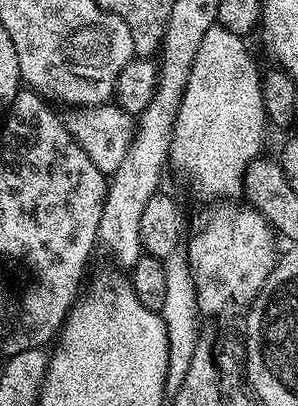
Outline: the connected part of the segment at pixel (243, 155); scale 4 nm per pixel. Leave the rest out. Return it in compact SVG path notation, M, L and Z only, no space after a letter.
M217 23L209 27L209 31L205 31L201 39L201 47L197 47L189 83L177 111L175 134L171 140L170 164L184 169L195 180L196 187L207 197L238 198L243 191L243 176L249 163L264 152L263 132L269 129L269 118L263 106L261 69L255 66L247 44L244 38L233 35L233 31L225 31L225 27Z

